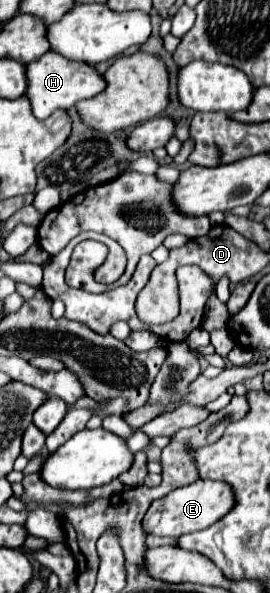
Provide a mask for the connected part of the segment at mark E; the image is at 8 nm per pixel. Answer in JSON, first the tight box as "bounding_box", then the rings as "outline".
{"bounding_box":[142,480,236,538],"outline":[[[196,480],[194,484],[176,488],[168,496],[154,500],[142,520],[142,526],[148,534],[178,538],[178,536],[212,526],[216,520],[224,518],[226,512],[230,512],[234,508],[234,504],[236,504],[236,496],[234,496],[230,484],[216,482],[216,480]]]}

